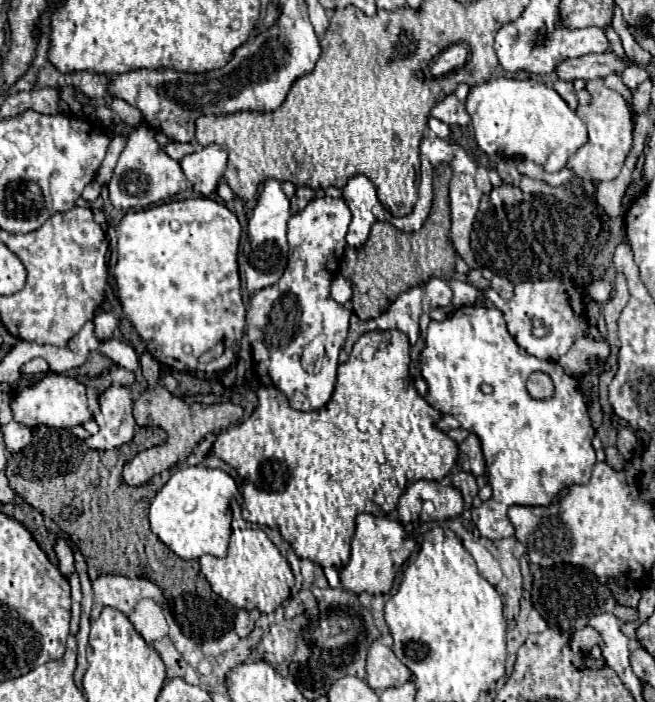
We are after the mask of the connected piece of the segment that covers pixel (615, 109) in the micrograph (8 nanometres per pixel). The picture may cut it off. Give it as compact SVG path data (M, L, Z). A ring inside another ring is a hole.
M602 78L590 80L586 84L586 90L590 92L592 102L588 106L578 106L576 114L588 126L588 142L568 158L566 168L572 170L574 176L584 180L592 180L592 182L612 180L622 170L624 158L632 146L632 114L626 100L618 92L606 88Z

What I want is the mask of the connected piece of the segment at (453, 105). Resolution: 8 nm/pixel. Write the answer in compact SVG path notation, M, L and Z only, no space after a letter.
M448 94L440 104L436 104L436 106L432 108L430 114L432 114L434 118L442 120L442 122L448 124L448 126L454 126L454 124L458 124L458 126L468 126L468 122L470 122L470 116L468 116L464 104L462 104L454 94Z

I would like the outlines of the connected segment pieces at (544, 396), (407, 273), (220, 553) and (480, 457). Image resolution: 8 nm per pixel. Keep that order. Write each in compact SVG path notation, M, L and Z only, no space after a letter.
M530 374L526 380L526 388L534 400L548 400L554 396L554 382L544 374Z
M448 166L434 170L432 212L418 232L400 232L390 222L374 222L364 246L346 248L340 262L341 274L352 283L352 310L361 320L382 314L388 304L398 298L398 294L412 286L426 284L432 276L442 280L452 276L456 250L450 242L450 174Z
M206 466L182 468L164 484L164 488L152 500L148 512L150 528L174 554L184 560L200 558L204 554L224 558L232 532L232 497L239 503L243 501L234 478L224 470L212 470Z
M470 434L460 446L458 446L458 466L464 472L470 472L474 476L482 476L486 474L486 464L484 464L484 454L480 448L480 440L478 436Z

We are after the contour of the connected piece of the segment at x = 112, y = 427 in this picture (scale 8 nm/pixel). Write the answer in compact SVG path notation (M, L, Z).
M108 388L98 396L100 414L94 416L98 434L88 436L84 442L92 450L112 450L128 444L134 436L136 420L132 414L136 392L130 388Z

